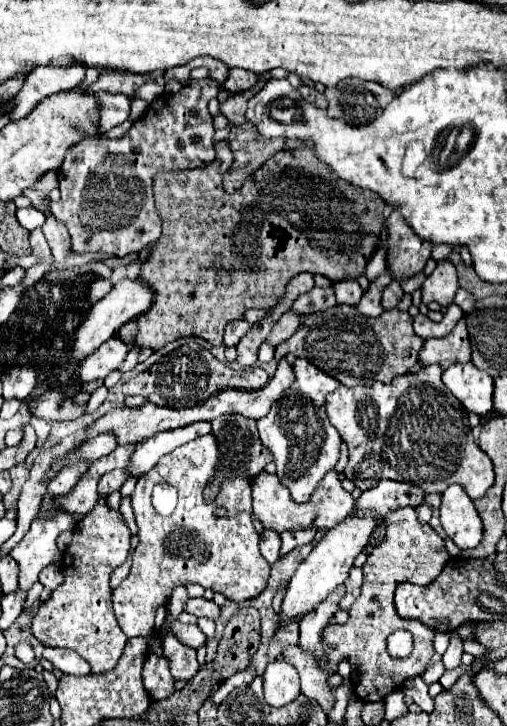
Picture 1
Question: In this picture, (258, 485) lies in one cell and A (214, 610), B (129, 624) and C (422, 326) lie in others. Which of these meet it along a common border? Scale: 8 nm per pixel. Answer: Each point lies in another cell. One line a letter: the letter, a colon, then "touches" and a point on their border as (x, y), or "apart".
A: apart
B: touches (251, 496)
C: apart

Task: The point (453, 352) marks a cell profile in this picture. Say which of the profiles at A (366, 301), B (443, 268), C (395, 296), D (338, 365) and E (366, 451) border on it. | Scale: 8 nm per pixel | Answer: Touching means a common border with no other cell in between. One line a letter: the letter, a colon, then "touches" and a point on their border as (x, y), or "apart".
A: apart
B: apart
C: apart
D: touches (420, 350)
E: touches (436, 363)

